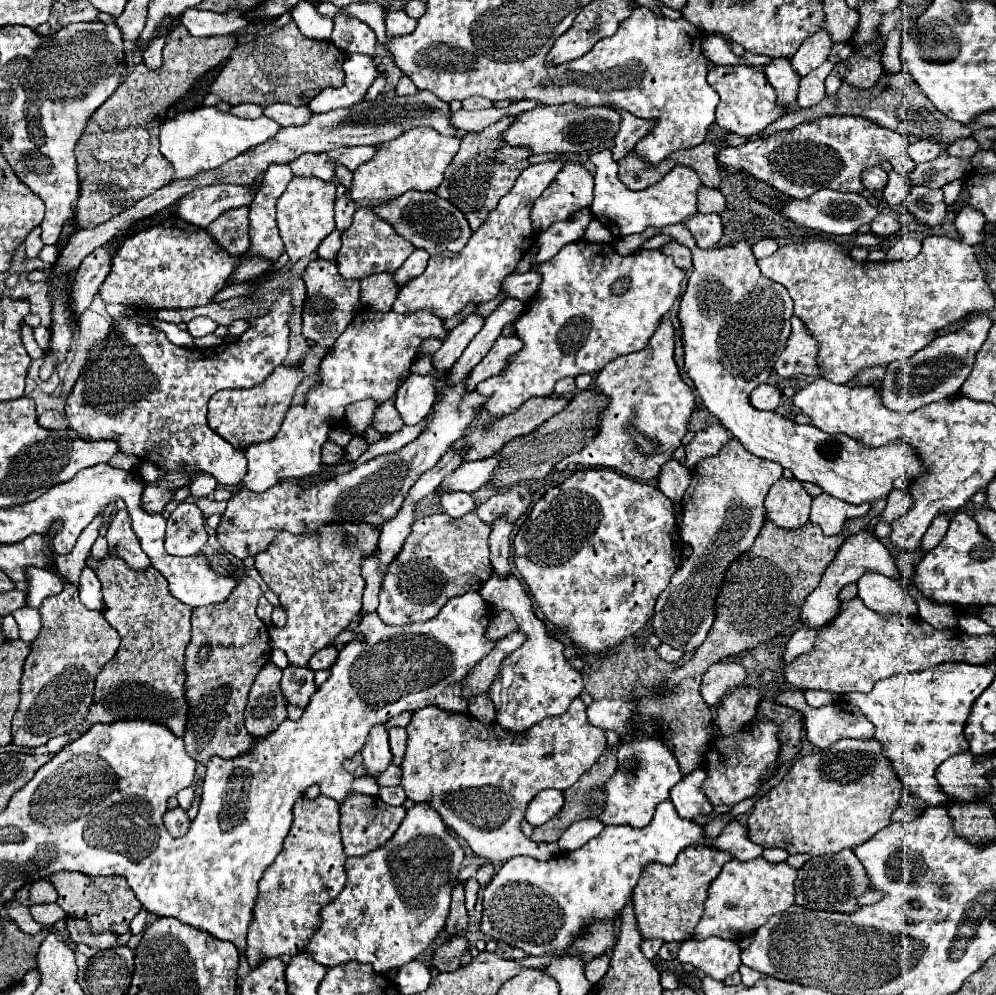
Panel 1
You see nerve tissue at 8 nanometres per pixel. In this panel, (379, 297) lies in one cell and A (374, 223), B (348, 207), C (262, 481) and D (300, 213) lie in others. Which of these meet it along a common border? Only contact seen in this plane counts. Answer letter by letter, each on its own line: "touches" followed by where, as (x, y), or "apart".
A: touches (377, 273)
B: apart
C: touches (376, 311)
D: apart

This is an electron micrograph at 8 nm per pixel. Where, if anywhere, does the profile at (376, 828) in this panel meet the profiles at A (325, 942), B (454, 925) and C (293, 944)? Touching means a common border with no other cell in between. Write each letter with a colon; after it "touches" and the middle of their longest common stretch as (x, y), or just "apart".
A: touches (385, 843)
B: apart
C: touches (340, 831)

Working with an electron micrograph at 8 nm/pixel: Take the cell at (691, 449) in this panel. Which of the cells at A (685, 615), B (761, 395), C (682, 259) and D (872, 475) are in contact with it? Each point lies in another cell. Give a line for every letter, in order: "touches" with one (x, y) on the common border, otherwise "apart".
A: touches (712, 455)
B: apart
C: apart
D: touches (726, 428)

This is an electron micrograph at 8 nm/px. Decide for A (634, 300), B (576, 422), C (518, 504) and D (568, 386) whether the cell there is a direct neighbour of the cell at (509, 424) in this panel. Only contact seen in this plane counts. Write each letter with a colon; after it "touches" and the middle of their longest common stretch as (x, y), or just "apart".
A: touches (523, 403)
B: touches (536, 428)
C: apart
D: touches (561, 396)

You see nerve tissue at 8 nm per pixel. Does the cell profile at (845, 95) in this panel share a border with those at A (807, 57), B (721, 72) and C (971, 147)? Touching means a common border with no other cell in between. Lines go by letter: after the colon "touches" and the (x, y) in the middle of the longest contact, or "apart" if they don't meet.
A: apart
B: touches (772, 122)
C: touches (956, 140)

